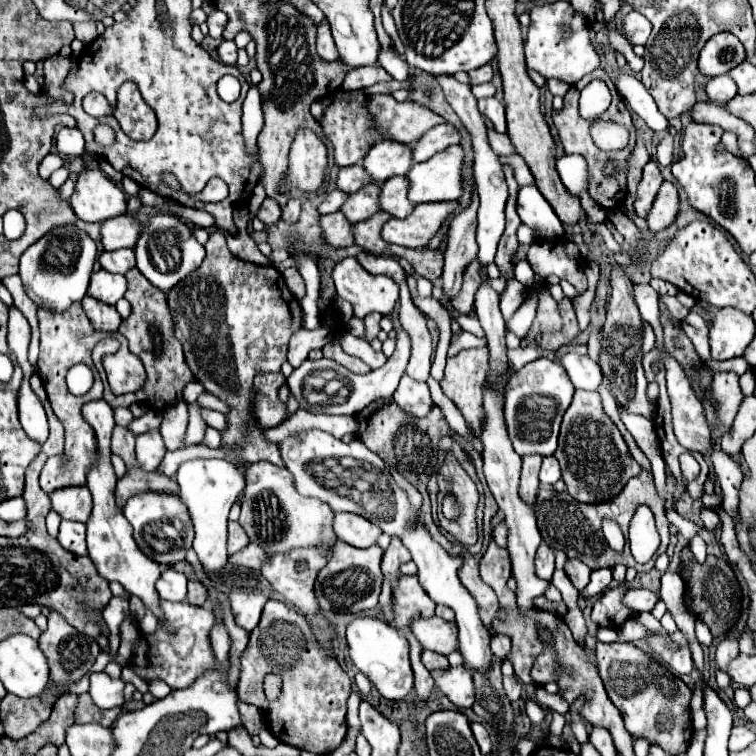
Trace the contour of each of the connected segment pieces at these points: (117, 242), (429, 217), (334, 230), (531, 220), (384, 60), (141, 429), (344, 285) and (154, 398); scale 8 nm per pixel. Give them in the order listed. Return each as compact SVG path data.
M125 213L101 223L101 245L105 251L115 251L121 247L135 247L141 225L139 221Z
M457 201L421 203L413 209L409 217L389 219L381 229L381 237L387 243L421 249L439 231L441 223L449 213L455 211L455 207L457 207Z
M329 213L319 219L319 225L323 229L323 241L329 249L339 249L339 247L349 247L353 245L353 235L351 235L351 223L343 217L343 213Z
M535 185L519 187L517 195L517 213L521 221L535 229L543 239L561 237L561 221L557 219L555 211L547 203L547 199L539 193Z
M381 51L379 55L379 65L397 81L405 81L409 77L409 65L405 59L397 57L395 53L387 53L387 51Z
M147 411L145 415L141 415L139 419L133 419L133 423L129 425L129 429L133 431L133 433L137 433L137 435L141 435L141 433L147 433L147 431L151 431L151 429L159 429L161 427L161 415L159 413L151 413L151 411Z
M355 257L339 261L331 275L335 281L337 297L347 299L353 305L355 317L359 319L373 311L389 315L399 301L397 283L385 275L367 273Z
M129 269L127 277L127 293L125 299L131 303L131 315L121 323L119 333L127 337L131 353L135 353L147 371L147 379L143 389L135 393L125 393L125 395L113 395L109 387L105 387L105 401L117 409L117 407L129 407L131 403L143 403L153 411L163 411L183 399L183 387L193 379L191 369L185 363L183 357L183 347L175 339L173 333L173 319L167 307L167 297L163 291L153 287L141 273L139 269Z

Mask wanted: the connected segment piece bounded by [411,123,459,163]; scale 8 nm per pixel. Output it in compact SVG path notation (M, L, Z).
M443 123L443 125L437 125L435 129L429 129L419 141L415 141L415 145L411 147L413 151L413 161L419 163L419 161L427 161L429 157L433 157L437 151L443 151L447 149L449 145L455 145L459 143L459 133L453 125L449 123Z

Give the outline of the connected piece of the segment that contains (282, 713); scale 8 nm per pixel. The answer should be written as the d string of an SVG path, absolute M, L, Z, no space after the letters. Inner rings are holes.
M267 601L261 621L249 633L249 645L241 653L241 677L237 689L239 699L259 707L267 723L271 715L271 733L281 743L315 755L329 755L347 735L345 701L351 687L353 683L337 663L337 657L319 645L315 633L311 633L311 625L307 625L307 619L281 601ZM273 671L281 675L281 693L277 699L267 699L263 681Z

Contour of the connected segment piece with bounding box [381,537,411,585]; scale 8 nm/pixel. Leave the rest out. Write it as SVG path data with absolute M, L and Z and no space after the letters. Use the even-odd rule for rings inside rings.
M391 537L391 545L389 545L389 549L385 551L385 555L383 555L381 569L383 569L383 573L385 573L387 577L391 577L391 583L393 583L393 585L395 585L397 579L401 577L401 575L399 575L399 565L401 565L401 563L407 563L407 561L411 561L409 549L399 541L399 537Z

